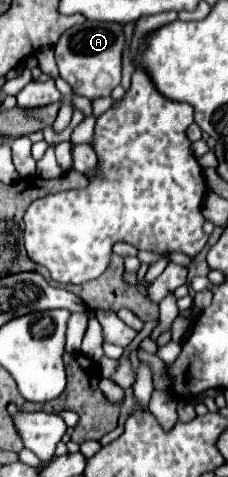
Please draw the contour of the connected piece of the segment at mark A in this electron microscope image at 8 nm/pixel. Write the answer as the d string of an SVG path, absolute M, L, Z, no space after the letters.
M85 22L81 26L73 26L59 38L59 42L55 46L59 76L73 88L73 92L77 96L85 96L89 100L111 96L113 88L121 84L123 50L125 50L125 24L119 24L119 22Z

